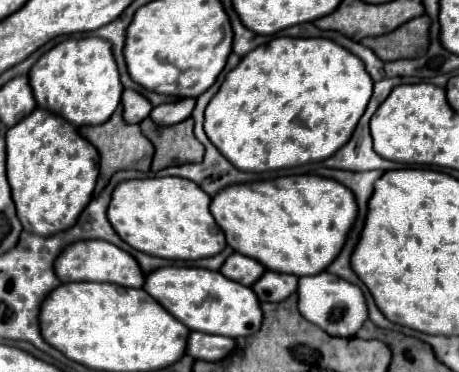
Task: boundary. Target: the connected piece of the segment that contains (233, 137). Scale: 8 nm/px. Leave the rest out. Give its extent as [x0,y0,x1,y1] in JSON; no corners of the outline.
[203,37,373,173]

